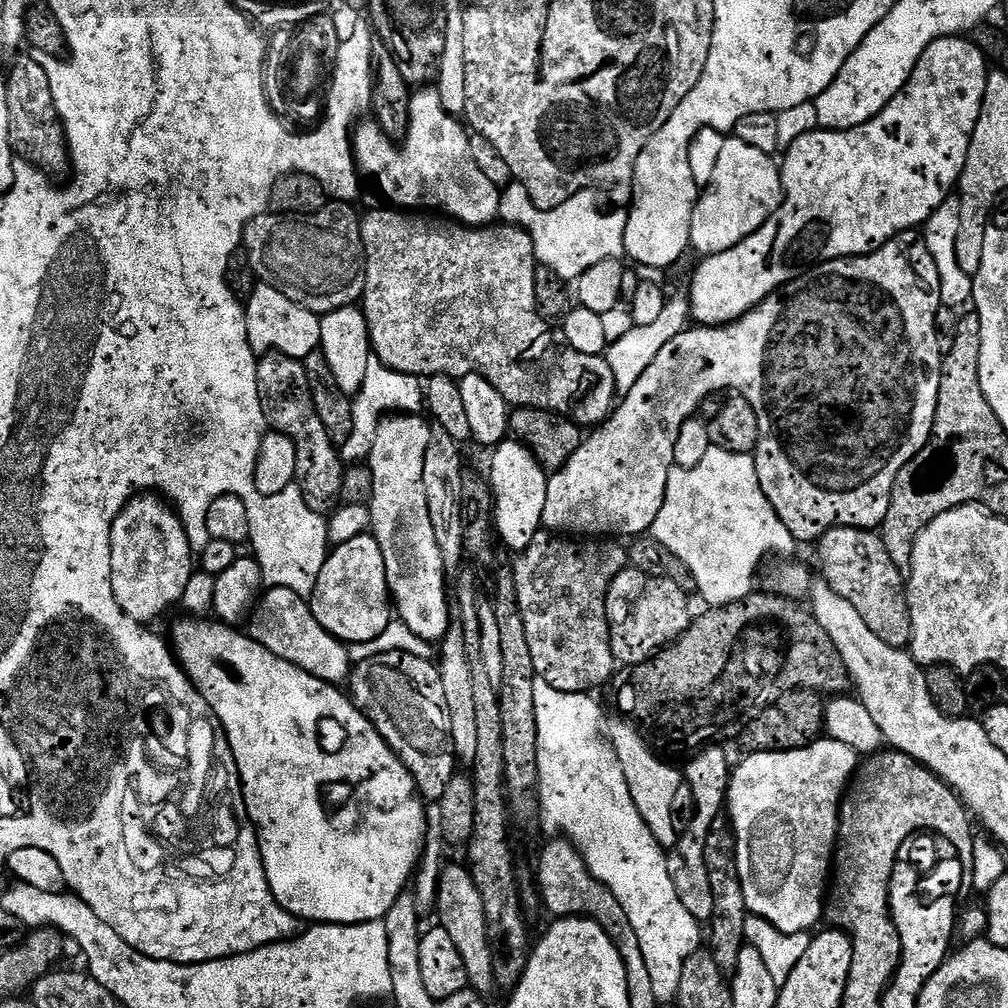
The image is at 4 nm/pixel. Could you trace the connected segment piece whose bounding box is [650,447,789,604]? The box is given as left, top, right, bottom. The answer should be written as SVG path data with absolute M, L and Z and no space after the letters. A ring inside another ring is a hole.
M711 447L706 450L698 466L686 469L673 467L668 475L666 498L662 502L662 510L658 510L658 518L654 518L650 536L662 546L666 546L670 554L686 562L698 586L715 582L716 556L724 556L724 598L722 600L724 604L732 604L735 600L753 595L755 588L752 587L756 584L756 571L771 552L776 556L787 554L789 541L780 540L783 526L782 518L778 518L766 494L762 494L755 459L749 454L734 454L730 450Z

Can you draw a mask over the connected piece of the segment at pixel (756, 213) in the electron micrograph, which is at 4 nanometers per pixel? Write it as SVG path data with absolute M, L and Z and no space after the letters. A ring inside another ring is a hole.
M734 134L721 140L724 141L716 152L716 161L712 164L712 177L709 178L708 185L703 185L692 219L691 247L697 248L701 257L725 252L750 238L750 234L757 232L779 210L781 202L784 201L780 164L772 161L773 157L769 153L754 150L754 146L746 146L746 142L742 142Z

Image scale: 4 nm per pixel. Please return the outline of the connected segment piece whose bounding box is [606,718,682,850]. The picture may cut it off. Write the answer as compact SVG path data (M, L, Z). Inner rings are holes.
M609 719L606 724L608 743L616 752L618 762L626 776L626 782L630 786L630 794L634 798L634 806L638 806L638 814L650 826L654 838L661 848L671 850L676 847L678 828L676 832L676 820L672 817L672 807L676 804L676 795L682 792L682 772L671 768L671 763L665 762L653 749L649 748L640 729L627 719Z

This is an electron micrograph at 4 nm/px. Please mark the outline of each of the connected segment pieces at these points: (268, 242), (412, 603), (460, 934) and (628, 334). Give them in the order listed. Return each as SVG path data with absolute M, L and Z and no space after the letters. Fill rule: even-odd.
M336 202L325 207L315 216L285 216L283 214L265 214L254 218L244 227L242 252L248 255L248 264L256 268L256 280L269 284L278 294L286 294L290 302L302 306L323 317L328 312L350 307L363 297L366 286L366 258L364 243L360 233L361 217L348 202Z
M389 415L377 426L366 464L374 478L370 532L382 550L382 562L386 562L386 582L398 620L418 639L439 642L450 627L450 592L444 589L442 550L438 550L438 538L434 538L422 482L422 466L426 466L426 450L431 441L432 428L423 415Z
M445 867L439 875L440 889L436 892L436 912L440 915L439 927L450 934L451 941L462 956L462 966L466 966L468 987L473 992L488 994L496 988L494 964L490 958L490 942L486 934L486 910L482 906L482 894L478 894L478 886L474 886L474 878L465 867Z
M687 295L665 299L661 316L650 322L650 326L635 327L631 311L623 307L607 311L601 316L602 327L609 345L606 349L606 359L610 370L614 374L617 393L623 394L634 390L638 378L646 374L646 368L662 351L662 346L670 342L670 338L678 338L678 334L686 331L690 324L690 300Z

